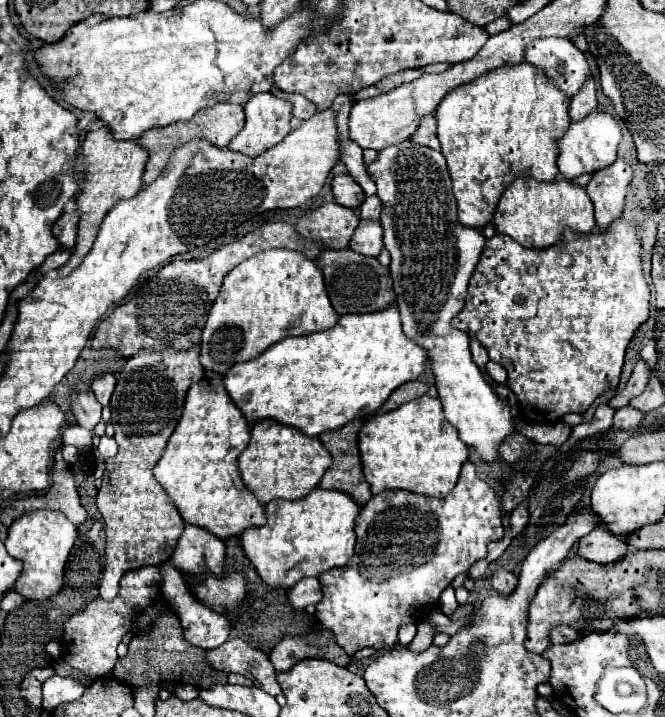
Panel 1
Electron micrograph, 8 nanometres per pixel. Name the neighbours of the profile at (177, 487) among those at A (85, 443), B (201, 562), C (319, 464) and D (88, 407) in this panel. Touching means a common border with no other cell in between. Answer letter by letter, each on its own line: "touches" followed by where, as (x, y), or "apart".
A: apart
B: touches (206, 529)
C: touches (240, 472)
D: apart

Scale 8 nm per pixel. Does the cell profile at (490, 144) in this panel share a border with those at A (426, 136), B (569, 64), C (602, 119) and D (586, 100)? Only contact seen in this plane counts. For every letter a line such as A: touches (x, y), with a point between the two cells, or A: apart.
A: touches (436, 131)
B: touches (548, 76)
C: touches (556, 146)
D: touches (568, 111)

